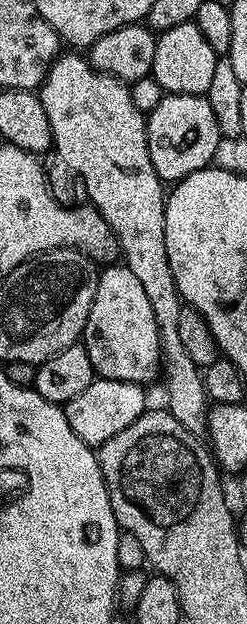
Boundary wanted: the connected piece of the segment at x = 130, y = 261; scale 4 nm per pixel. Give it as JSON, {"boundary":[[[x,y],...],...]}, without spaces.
{"boundary":[[[70,50],[59,55],[54,65],[48,70],[42,82],[40,95],[44,111],[48,114],[48,126],[52,126],[52,148],[58,156],[82,179],[86,187],[89,203],[106,219],[108,226],[114,231],[114,239],[118,241],[124,267],[132,270],[144,286],[144,294],[148,294],[148,303],[152,306],[152,314],[156,314],[156,326],[159,334],[159,350],[161,352],[160,376],[166,379],[165,407],[192,435],[201,437],[208,428],[208,397],[202,381],[202,372],[192,358],[188,358],[188,350],[180,343],[180,310],[184,307],[182,296],[176,290],[172,278],[172,270],[168,266],[168,256],[164,246],[164,210],[167,193],[164,182],[156,174],[156,166],[152,166],[152,158],[148,154],[146,141],[146,116],[136,110],[136,102],[132,102],[129,87],[123,81],[106,72],[96,70],[89,59],[77,51]]]}

